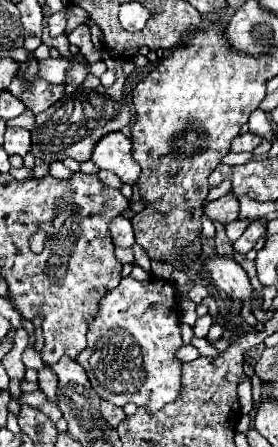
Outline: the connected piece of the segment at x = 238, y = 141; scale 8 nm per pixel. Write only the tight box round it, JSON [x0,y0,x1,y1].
[230,132,262,154]

